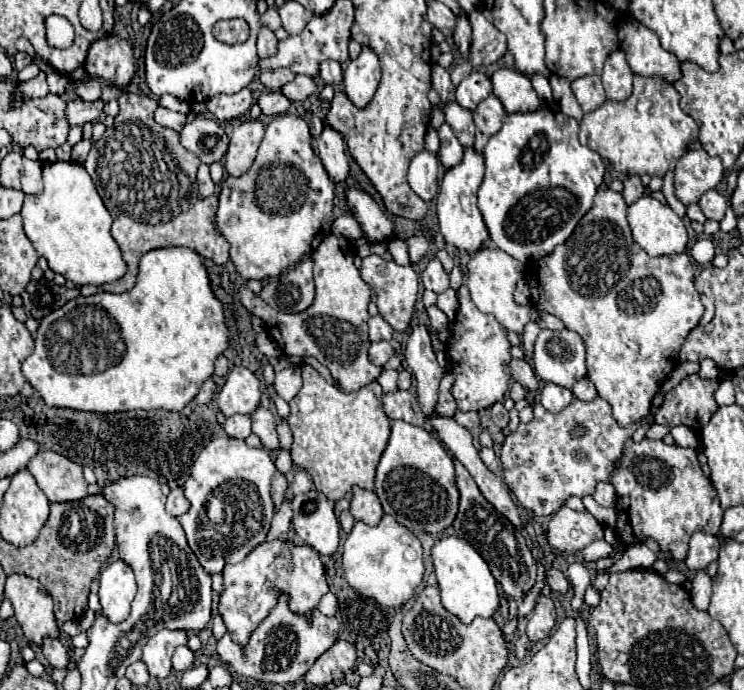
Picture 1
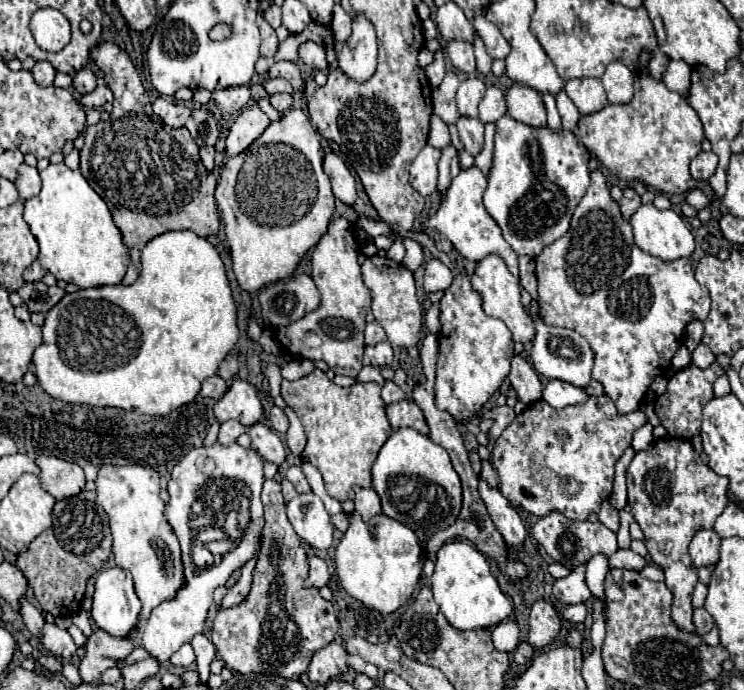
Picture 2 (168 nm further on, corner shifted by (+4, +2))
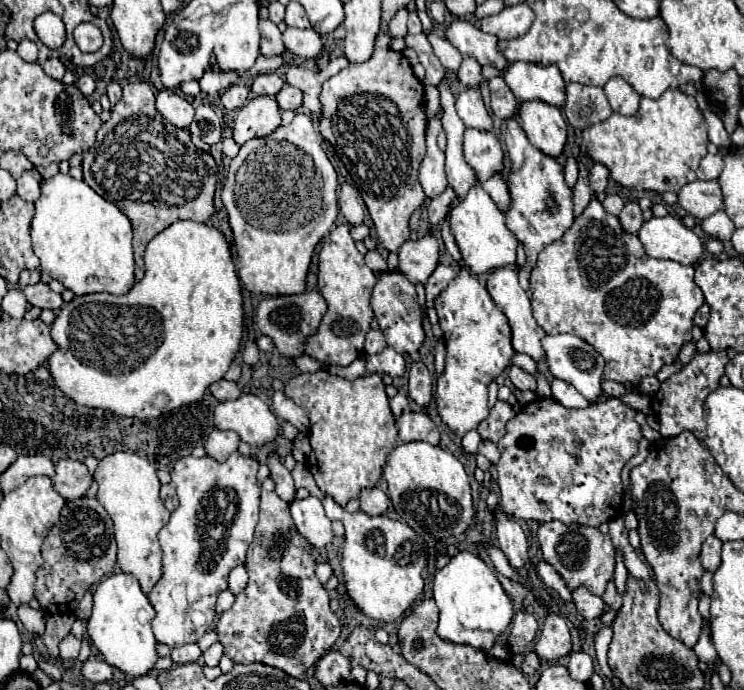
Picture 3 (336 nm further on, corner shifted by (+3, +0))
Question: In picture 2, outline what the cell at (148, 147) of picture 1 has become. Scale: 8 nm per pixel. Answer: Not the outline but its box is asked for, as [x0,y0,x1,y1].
[80,42,220,284]

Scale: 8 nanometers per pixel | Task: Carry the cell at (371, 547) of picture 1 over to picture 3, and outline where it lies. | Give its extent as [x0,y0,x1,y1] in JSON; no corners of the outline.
[323,496,429,622]

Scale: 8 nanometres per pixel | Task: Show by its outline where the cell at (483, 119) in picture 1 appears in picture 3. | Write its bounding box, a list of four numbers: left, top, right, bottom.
[489,76,517,120]

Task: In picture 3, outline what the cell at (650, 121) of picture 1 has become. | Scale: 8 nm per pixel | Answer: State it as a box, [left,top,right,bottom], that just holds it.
[583,90,707,192]

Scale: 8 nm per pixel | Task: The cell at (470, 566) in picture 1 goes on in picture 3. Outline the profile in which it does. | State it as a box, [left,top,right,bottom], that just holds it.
[433,552,513,652]

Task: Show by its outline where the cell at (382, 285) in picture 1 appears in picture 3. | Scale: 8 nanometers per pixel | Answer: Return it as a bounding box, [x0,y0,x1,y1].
[371,272,425,354]

